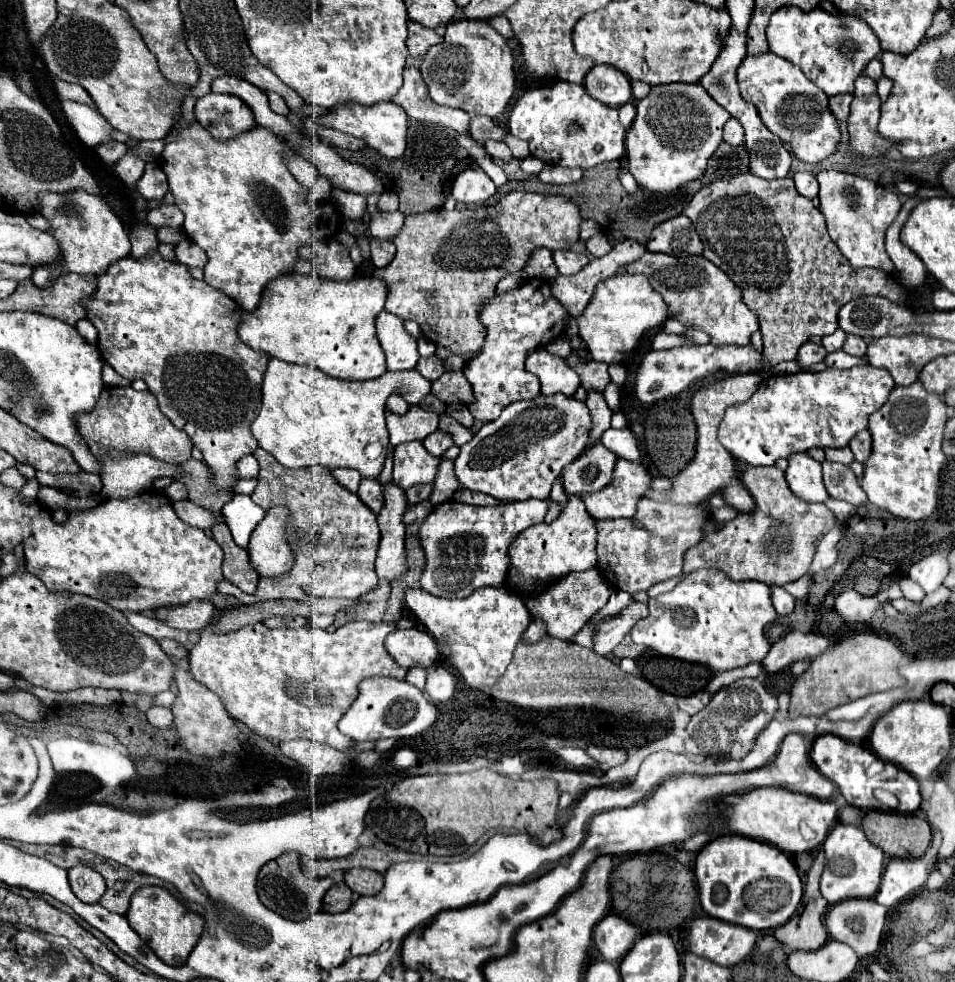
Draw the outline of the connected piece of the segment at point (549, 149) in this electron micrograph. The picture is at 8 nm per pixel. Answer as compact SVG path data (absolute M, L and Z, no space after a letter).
M556 81L552 87L526 89L510 113L508 129L530 145L530 153L546 165L588 169L624 155L626 129L618 121L618 109L606 107L586 93L582 85Z

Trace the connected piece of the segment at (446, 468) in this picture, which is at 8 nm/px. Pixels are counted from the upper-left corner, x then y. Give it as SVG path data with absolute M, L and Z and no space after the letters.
M442 459L438 465L438 475L434 479L434 493L430 495L432 505L438 505L442 501L452 499L456 489L458 489L458 479L454 475L454 461Z

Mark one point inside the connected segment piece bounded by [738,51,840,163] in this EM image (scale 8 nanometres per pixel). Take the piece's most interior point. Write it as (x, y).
(791, 106)

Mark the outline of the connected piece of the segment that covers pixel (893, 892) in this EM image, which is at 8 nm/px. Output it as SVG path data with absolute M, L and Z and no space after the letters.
M892 859L882 875L876 901L892 907L900 899L914 895L928 879L928 865L924 859Z

